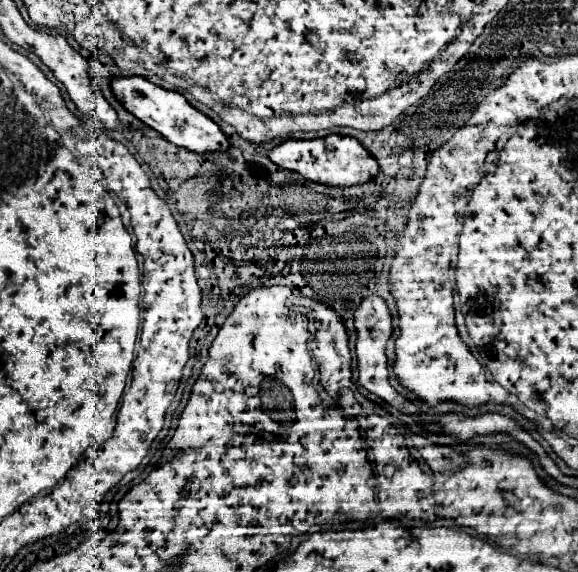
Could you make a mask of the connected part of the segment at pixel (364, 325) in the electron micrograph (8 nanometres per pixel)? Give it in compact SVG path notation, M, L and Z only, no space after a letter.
M368 296L360 308L354 312L354 326L358 330L358 342L356 342L356 358L358 358L358 370L360 370L360 384L370 390L372 394L376 394L378 398L386 400L388 390L392 390L392 394L398 394L390 382L388 382L388 360L386 360L386 342L390 340L394 328L392 328L392 316L388 310L388 304L384 298L380 296Z

